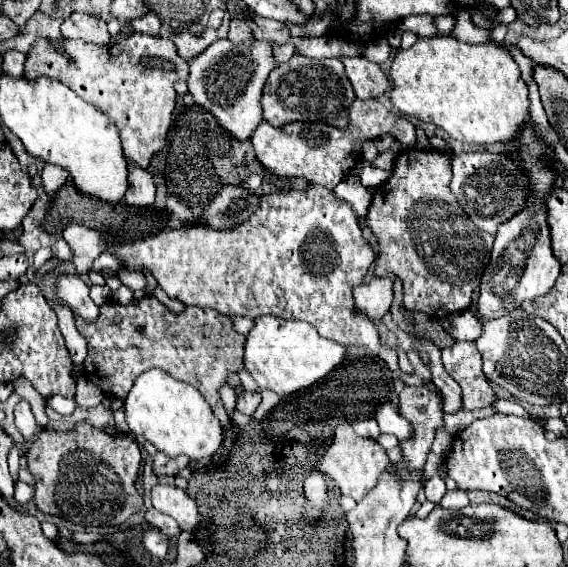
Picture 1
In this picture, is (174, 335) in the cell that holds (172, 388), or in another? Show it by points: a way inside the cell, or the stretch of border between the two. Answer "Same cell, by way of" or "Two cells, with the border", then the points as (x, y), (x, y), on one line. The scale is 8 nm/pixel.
Two cells, with the border (133, 385), (137, 376), (140, 376), (144, 371), (160, 368), (180, 381), (193, 385), (209, 404)

